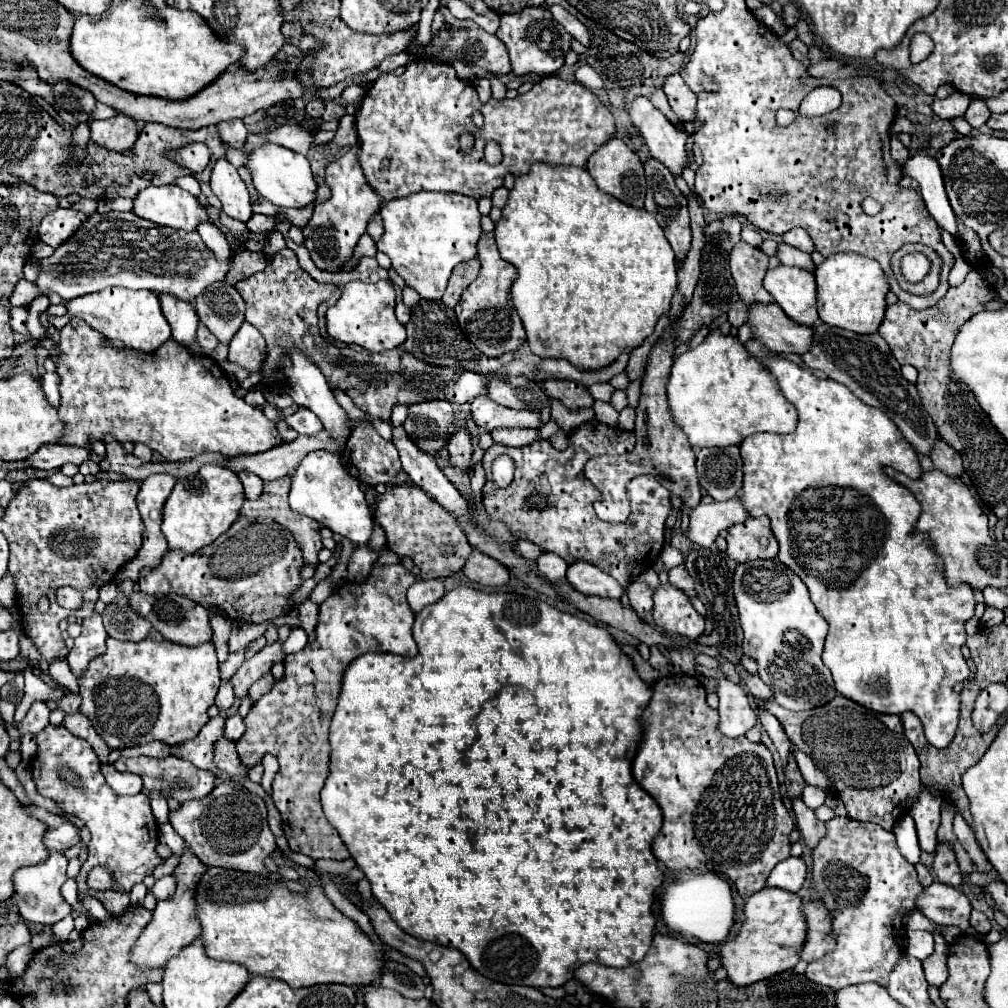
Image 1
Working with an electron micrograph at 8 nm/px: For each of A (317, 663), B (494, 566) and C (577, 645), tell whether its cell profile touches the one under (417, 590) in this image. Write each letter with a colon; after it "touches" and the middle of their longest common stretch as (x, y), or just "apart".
A: touches (407, 600)
B: apart
C: touches (431, 604)

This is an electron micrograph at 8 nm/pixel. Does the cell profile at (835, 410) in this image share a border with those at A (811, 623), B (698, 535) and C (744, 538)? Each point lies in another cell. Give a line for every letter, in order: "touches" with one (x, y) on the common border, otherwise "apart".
A: touches (820, 614)
B: touches (743, 506)
C: touches (770, 528)

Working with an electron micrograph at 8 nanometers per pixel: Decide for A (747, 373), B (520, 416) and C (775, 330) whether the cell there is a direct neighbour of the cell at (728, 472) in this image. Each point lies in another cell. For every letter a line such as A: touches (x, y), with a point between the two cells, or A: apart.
A: touches (718, 447)
B: apart
C: apart

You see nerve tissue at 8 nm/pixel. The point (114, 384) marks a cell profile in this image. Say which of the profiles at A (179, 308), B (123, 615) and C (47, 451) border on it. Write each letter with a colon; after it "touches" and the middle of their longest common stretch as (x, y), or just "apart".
A: touches (185, 347)
B: apart
C: touches (74, 445)

